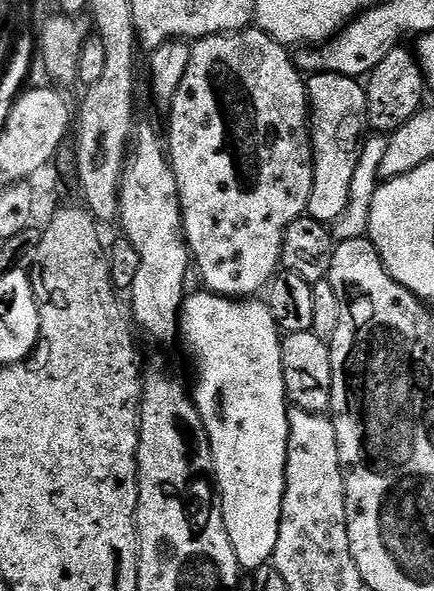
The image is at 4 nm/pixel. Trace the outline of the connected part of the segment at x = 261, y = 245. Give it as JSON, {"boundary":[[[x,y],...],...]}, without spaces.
{"boundary":[[[258,28],[236,30],[233,34],[215,34],[211,38],[200,38],[191,46],[189,68],[185,68],[185,80],[171,101],[169,111],[171,127],[165,134],[165,150],[179,189],[179,207],[183,210],[183,232],[187,248],[193,259],[193,266],[199,269],[199,278],[212,294],[223,298],[247,300],[264,289],[275,277],[281,266],[283,256],[283,237],[297,219],[307,214],[309,196],[313,192],[313,172],[315,171],[315,154],[311,150],[311,132],[309,129],[309,103],[307,100],[307,83],[304,75],[295,64],[288,47],[277,39],[271,38]]]}

